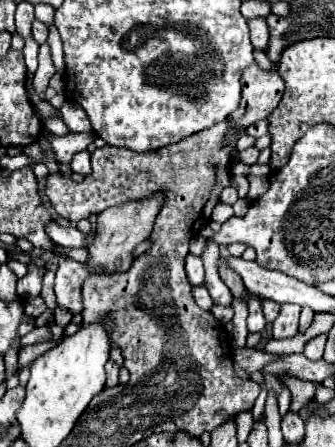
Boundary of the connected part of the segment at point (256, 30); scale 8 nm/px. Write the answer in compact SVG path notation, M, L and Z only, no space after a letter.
M252 18L252 20L248 20L248 28L250 28L252 46L256 50L266 52L268 50L268 42L270 42L270 32L268 32L266 18Z

